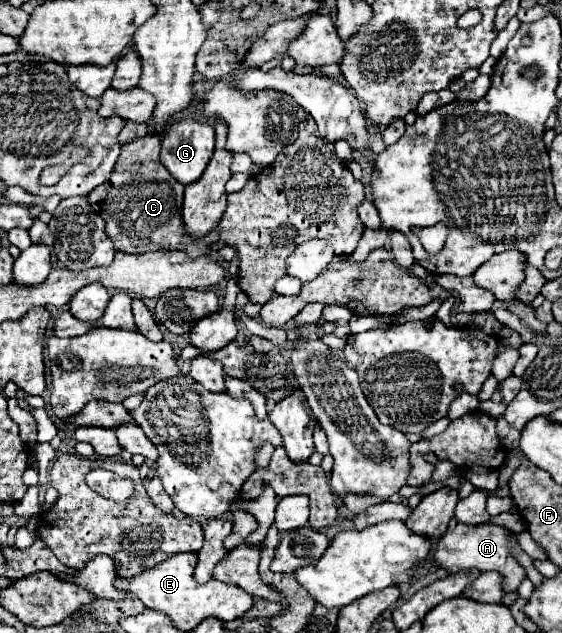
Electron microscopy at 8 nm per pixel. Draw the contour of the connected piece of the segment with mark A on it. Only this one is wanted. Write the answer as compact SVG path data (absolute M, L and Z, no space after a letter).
M453 518L445 536L441 536L439 542L435 544L433 560L437 566L445 568L449 574L469 570L469 568L477 568L481 572L495 570L503 576L503 582L501 582L503 592L515 592L521 578L525 576L525 570L509 554L509 534L511 532L507 528L501 528L501 526L493 526L493 524L467 526L467 524L459 522L457 518Z

